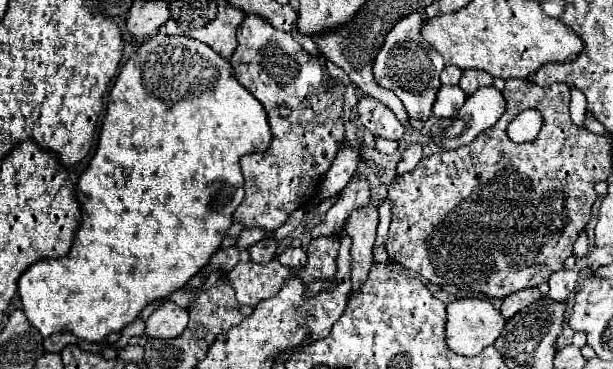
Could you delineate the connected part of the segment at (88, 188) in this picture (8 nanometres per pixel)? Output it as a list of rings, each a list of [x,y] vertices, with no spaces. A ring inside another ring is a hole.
[[[157,33],[153,39],[143,43],[139,51],[123,65],[119,77],[115,79],[115,85],[109,93],[106,106],[103,129],[99,137],[99,145],[95,151],[95,157],[91,159],[87,171],[79,177],[77,193],[79,203],[83,207],[83,223],[75,235],[75,241],[71,245],[71,251],[65,257],[59,259],[43,259],[33,263],[19,279],[19,297],[23,303],[23,313],[31,321],[31,325],[43,335],[51,337],[55,333],[73,333],[79,339],[85,341],[105,341],[109,333],[123,331],[151,301],[157,301],[161,297],[167,297],[169,293],[181,289],[187,285],[195,273],[209,263],[209,257],[221,247],[221,241],[225,237],[225,231],[231,225],[231,215],[237,209],[237,205],[243,201],[243,173],[239,159],[245,153],[257,153],[265,151],[271,143],[271,131],[267,123],[267,113],[263,105],[243,87],[233,75],[233,67],[227,59],[217,55],[209,45],[203,45],[201,41],[189,39],[189,37],[171,37],[167,33]]]

